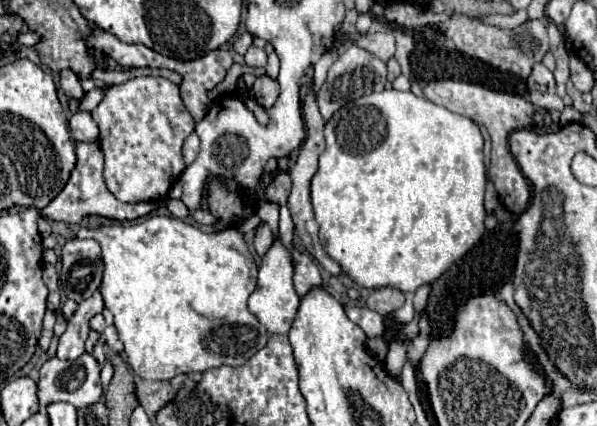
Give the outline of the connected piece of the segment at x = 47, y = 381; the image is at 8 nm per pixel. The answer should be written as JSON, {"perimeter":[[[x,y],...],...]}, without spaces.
{"perimeter":[[[84,353],[76,361],[62,361],[58,357],[48,359],[40,367],[40,381],[38,381],[38,399],[40,407],[46,409],[50,403],[66,401],[72,403],[76,409],[94,405],[102,397],[102,387],[100,387],[100,369],[96,359],[90,353]]]}

